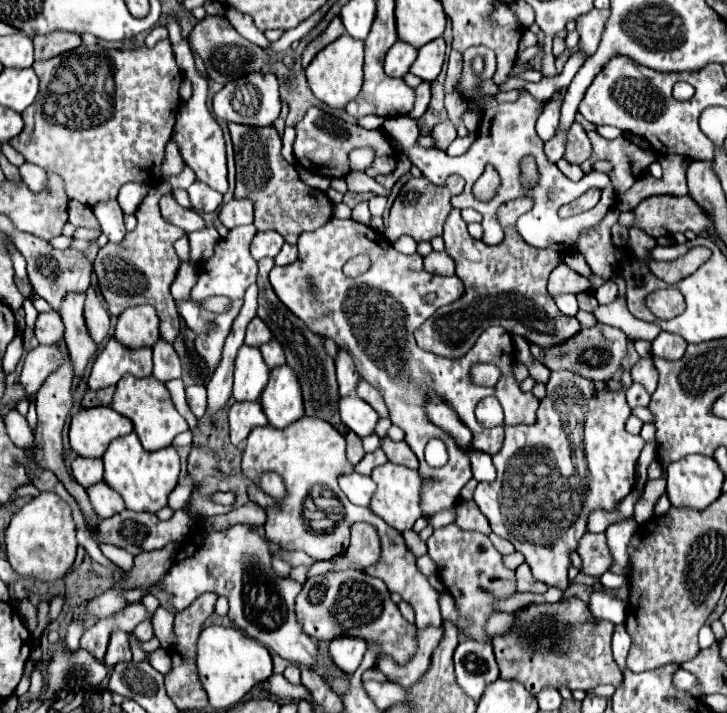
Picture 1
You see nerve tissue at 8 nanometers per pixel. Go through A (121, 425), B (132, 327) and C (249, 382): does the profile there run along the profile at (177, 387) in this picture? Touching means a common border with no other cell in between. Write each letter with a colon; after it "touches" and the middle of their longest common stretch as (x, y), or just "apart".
A: apart
B: apart
C: apart

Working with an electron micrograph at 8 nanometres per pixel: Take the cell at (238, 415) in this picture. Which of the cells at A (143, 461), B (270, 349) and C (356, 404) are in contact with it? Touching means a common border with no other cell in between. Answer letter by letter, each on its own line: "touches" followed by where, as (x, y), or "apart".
A: apart
B: apart
C: apart

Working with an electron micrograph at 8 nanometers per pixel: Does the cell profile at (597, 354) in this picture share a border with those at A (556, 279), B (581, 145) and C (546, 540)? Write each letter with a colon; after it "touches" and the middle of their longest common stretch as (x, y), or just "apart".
A: apart
B: apart
C: touches (574, 372)

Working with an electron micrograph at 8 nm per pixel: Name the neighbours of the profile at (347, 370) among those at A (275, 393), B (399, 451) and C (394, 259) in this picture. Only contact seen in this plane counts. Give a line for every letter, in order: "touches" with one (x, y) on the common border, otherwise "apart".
A: apart
B: apart
C: touches (353, 360)

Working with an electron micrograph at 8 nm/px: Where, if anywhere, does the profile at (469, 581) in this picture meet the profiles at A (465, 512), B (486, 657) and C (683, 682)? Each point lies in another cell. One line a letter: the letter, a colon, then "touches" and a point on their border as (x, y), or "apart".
A: touches (471, 529)
B: touches (475, 640)
C: apart

